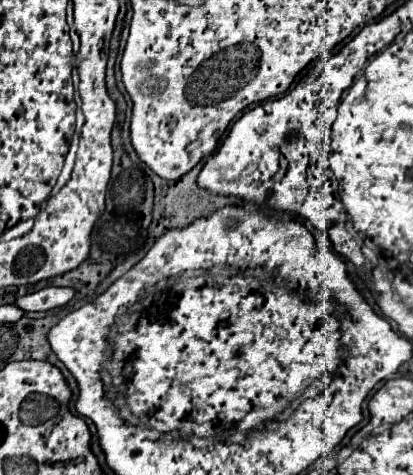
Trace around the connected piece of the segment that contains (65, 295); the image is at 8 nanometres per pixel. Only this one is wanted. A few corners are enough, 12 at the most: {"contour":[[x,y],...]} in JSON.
{"contour":[[46,286],[16,298],[24,312],[46,312],[74,298],[72,288]]}

